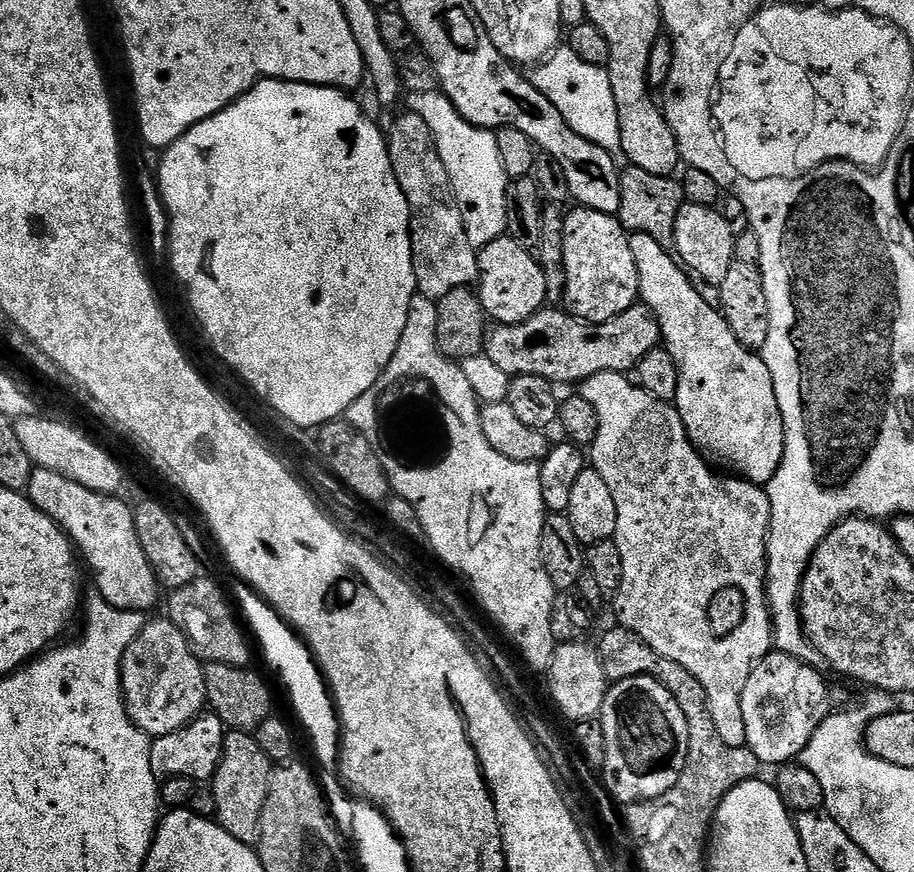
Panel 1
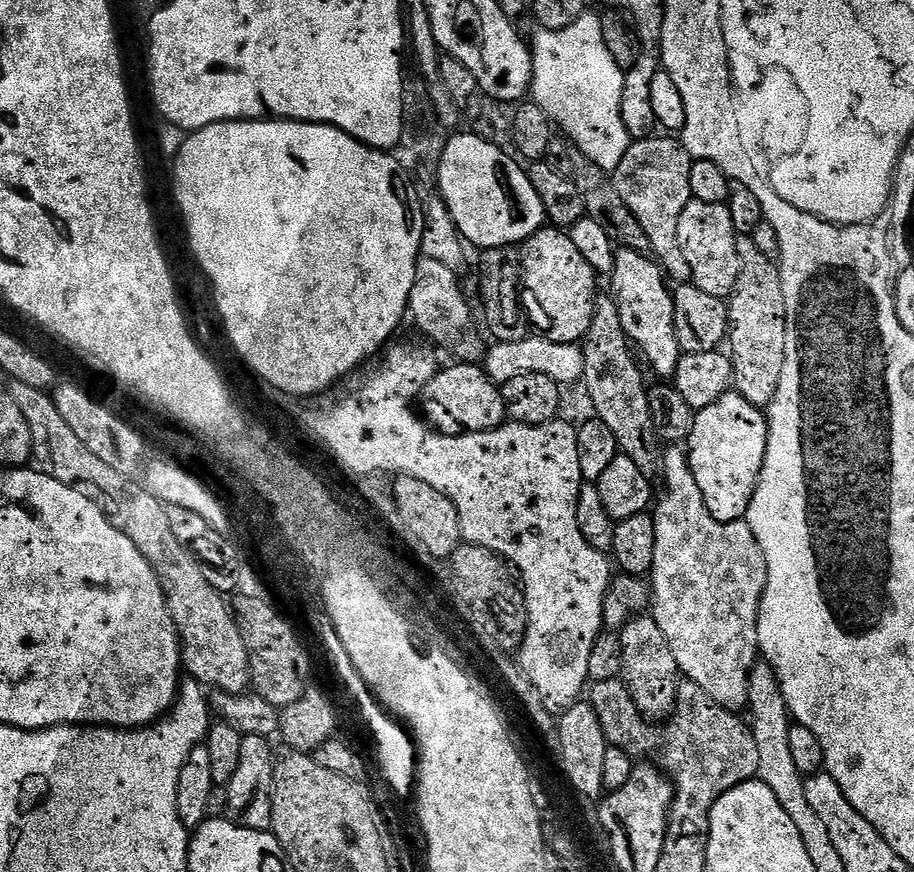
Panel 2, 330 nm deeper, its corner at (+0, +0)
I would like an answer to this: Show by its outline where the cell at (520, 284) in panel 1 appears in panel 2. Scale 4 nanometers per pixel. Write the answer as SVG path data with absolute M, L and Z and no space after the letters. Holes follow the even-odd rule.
M545 226L519 245L520 302L529 325L539 335L558 342L574 344L584 339L598 295L598 273L582 258L567 231Z

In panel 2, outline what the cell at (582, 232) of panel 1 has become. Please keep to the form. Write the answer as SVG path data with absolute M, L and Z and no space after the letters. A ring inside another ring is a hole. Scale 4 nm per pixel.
M620 248L612 262L610 279L610 295L616 301L618 318L622 318L622 330L627 334L629 341L635 345L638 352L640 347L639 355L648 359L649 366L660 378L675 377L682 353L674 330L672 292L667 288L669 285L660 265L632 248Z

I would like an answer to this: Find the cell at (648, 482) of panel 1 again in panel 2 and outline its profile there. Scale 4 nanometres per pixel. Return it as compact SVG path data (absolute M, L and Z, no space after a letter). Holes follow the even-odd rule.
M672 446L667 450L669 452L666 453L665 456L663 453L662 456L662 464L664 460L664 493L662 493L661 496L659 493L658 499L654 504L654 515L652 516L652 521L654 522L654 562L652 563L652 570L650 573L650 615L653 619L656 620L659 629L662 630L662 633L666 636L666 640L669 642L670 650L673 651L674 658L677 659L677 666L679 671L683 673L687 679L694 681L694 683L696 683L698 686L702 686L702 690L706 690L708 697L711 698L714 702L718 702L721 706L723 706L723 708L727 708L729 710L741 710L740 708L742 708L742 710L744 710L748 708L748 678L752 673L753 665L758 662L758 653L760 650L760 643L758 642L758 614L760 613L760 599L766 590L766 578L768 577L768 571L766 570L766 558L758 546L758 538L754 538L754 534L750 530L747 519L735 520L729 524L723 524L722 522L715 520L715 518L713 518L713 516L708 513L706 506L704 505L704 499L702 498L702 490L698 490L698 482L694 482L694 474L688 465L688 457L686 455L685 449L680 446Z

